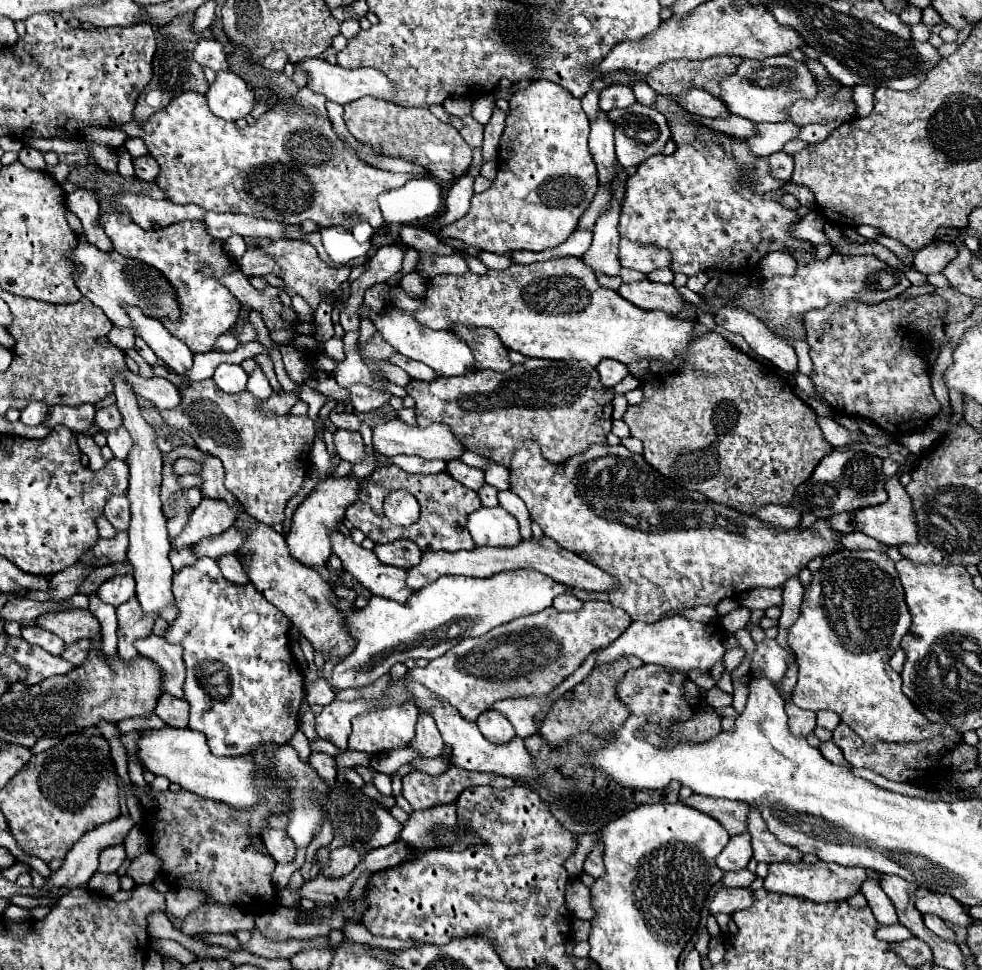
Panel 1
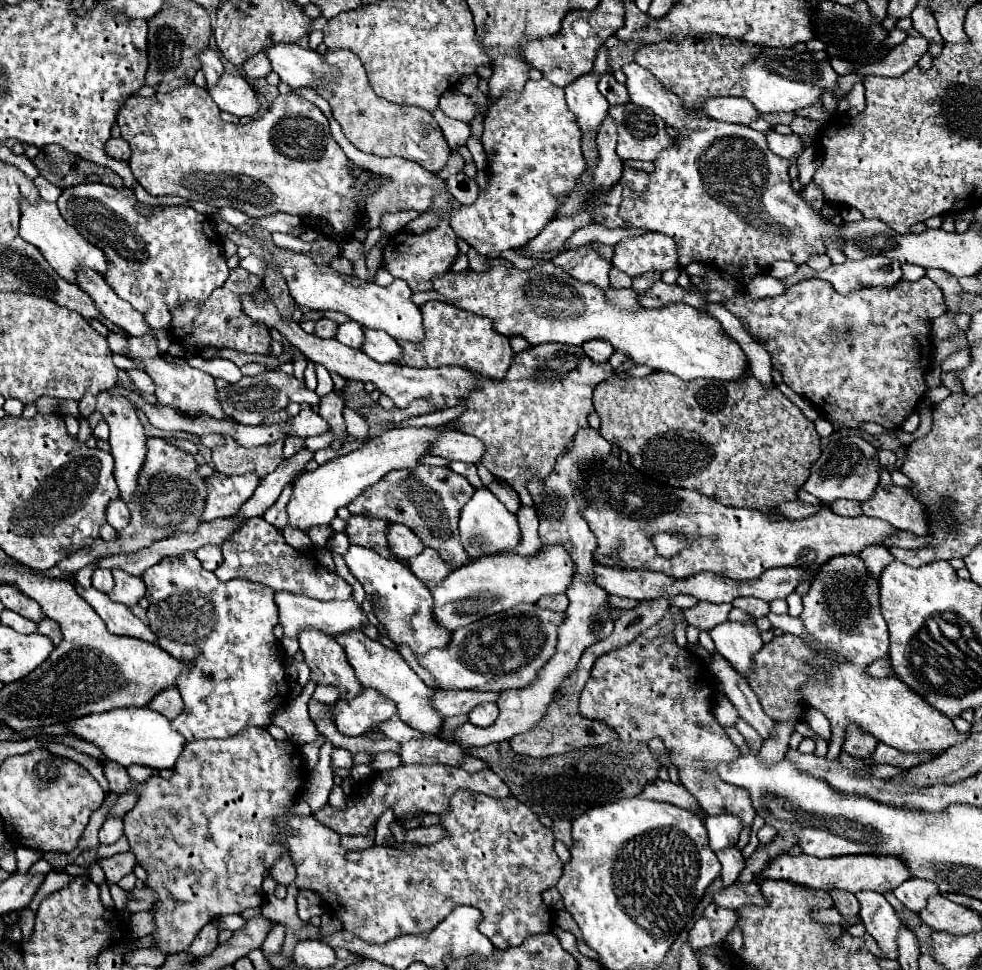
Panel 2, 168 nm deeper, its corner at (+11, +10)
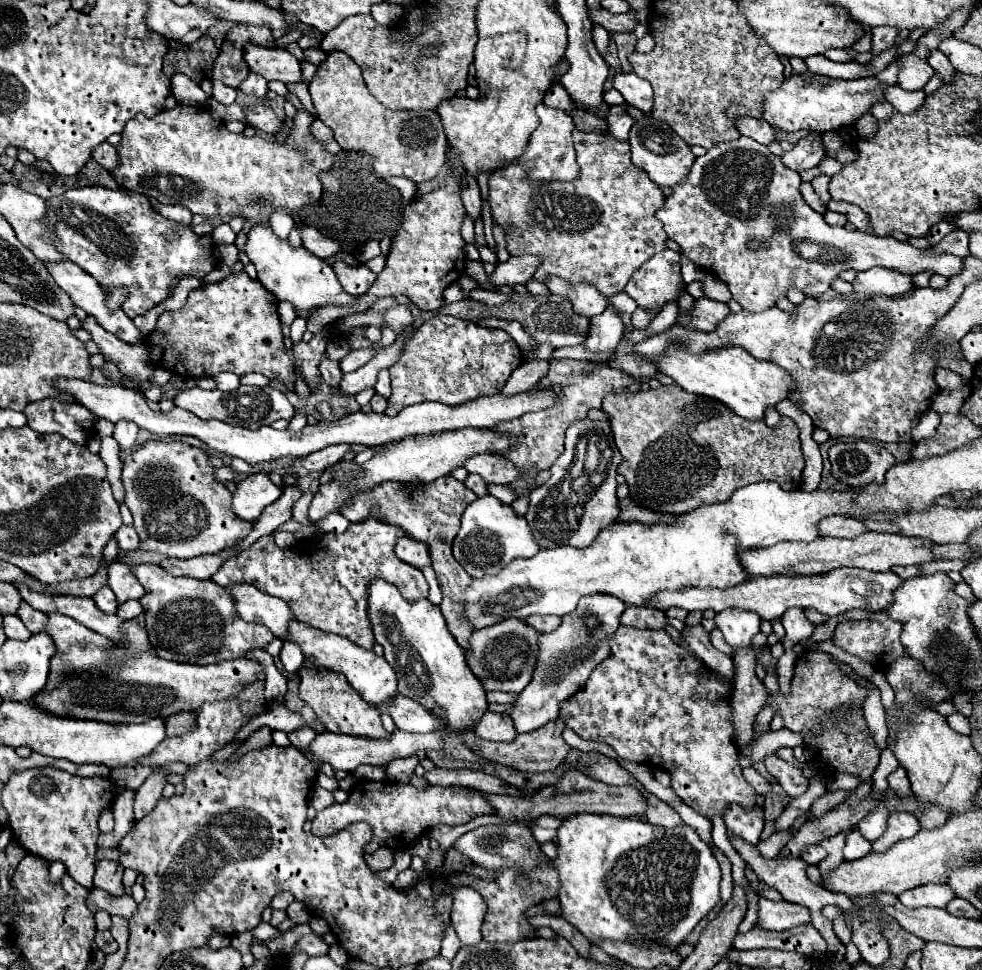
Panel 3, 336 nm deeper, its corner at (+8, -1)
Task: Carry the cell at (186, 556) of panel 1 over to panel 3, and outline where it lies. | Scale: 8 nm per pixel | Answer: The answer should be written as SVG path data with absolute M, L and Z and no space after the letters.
M300 484L286 486L284 492L282 492L282 496L280 496L274 504L270 504L270 506L264 508L264 512L260 514L260 518L254 522L252 532L250 532L244 540L238 542L240 550L250 548L260 536L272 534L280 524L288 522L288 520L292 518L292 506L294 506L294 502L296 502L300 496L302 496L302 486L300 486Z

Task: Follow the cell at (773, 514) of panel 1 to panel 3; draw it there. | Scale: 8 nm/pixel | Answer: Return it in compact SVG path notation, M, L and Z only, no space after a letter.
M844 516L826 518L820 522L818 528L824 536L834 536L834 538L856 538L856 536L868 532L868 528L864 526L862 520L844 518Z

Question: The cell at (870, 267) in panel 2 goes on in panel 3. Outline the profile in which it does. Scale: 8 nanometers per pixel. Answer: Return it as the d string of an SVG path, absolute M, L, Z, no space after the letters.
M870 268L866 272L860 272L854 280L854 292L864 294L882 294L882 296L902 296L914 288L912 276L904 276L902 272L892 272L890 268Z

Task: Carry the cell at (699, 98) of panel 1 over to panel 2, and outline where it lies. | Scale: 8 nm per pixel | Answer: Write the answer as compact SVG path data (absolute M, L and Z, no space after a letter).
M709 97L703 101L703 113L717 121L745 125L749 125L751 119L759 117L757 109L753 109L753 105L741 97Z

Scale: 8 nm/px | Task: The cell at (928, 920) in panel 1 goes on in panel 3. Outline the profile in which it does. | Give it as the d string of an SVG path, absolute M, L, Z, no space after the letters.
M926 884L908 892L902 892L898 900L908 908L920 908L920 906L934 906L934 908L946 908L946 904L956 898L952 888L948 884Z

